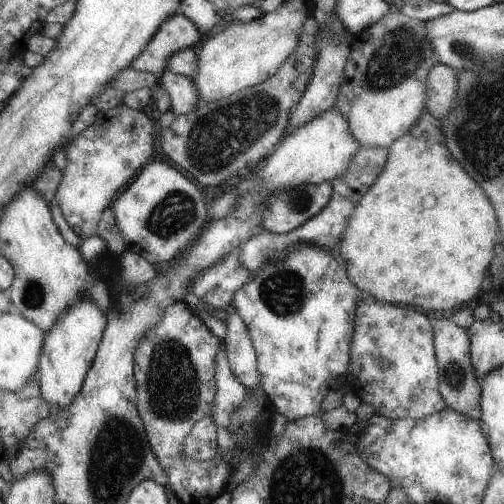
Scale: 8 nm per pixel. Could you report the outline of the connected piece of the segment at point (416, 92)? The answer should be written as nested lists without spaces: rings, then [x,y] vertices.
[[[402,11],[386,13],[376,24],[352,36],[351,53],[345,64],[344,82],[335,102],[348,119],[352,136],[362,147],[386,147],[406,134],[424,112],[427,101],[427,76],[439,62],[425,35],[424,21],[413,19]]]

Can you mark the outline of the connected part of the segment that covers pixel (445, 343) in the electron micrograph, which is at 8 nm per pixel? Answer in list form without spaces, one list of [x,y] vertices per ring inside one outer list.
[[[448,318],[434,320],[433,343],[440,369],[439,391],[446,406],[452,410],[467,414],[479,404],[482,388],[477,381],[470,358],[470,341],[466,329],[456,326]]]

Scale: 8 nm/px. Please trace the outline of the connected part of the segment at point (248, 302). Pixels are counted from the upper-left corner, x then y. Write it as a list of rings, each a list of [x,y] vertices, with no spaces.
[[[298,244],[292,246],[282,255],[270,259],[252,274],[252,278],[234,295],[231,302],[231,308],[232,310],[235,310],[244,321],[251,341],[253,342],[257,358],[257,369],[261,378],[259,390],[264,392],[272,404],[274,404],[276,412],[283,414],[288,421],[306,418],[310,415],[318,415],[322,412],[320,410],[320,404],[328,392],[330,392],[330,389],[336,388],[338,385],[342,384],[343,380],[348,375],[351,355],[350,347],[355,325],[355,310],[358,302],[362,298],[361,292],[349,279],[346,269],[342,265],[340,266],[334,257],[330,255],[328,250],[318,245]]]

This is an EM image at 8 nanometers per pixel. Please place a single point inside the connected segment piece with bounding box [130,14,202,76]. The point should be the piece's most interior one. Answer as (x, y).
(177, 33)

